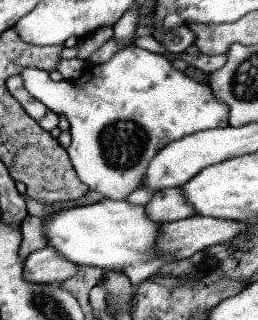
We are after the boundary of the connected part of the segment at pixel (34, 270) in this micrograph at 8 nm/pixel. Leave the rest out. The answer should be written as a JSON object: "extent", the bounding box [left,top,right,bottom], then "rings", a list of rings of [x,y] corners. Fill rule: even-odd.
{"extent":[23,247,81,283],"rings":[[[51,247],[31,253],[23,267],[23,279],[31,283],[63,283],[81,271],[79,265],[63,259]]]}

